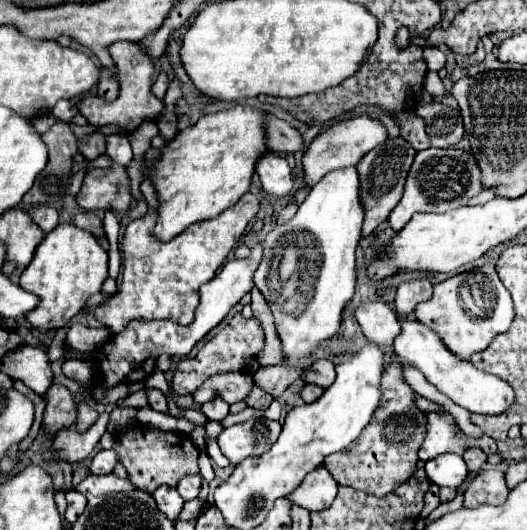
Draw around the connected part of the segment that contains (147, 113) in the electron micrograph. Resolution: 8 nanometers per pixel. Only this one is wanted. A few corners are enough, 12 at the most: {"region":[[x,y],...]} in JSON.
{"region":[[134,43],[110,45],[116,101],[86,95],[78,109],[92,127],[128,133],[156,121],[164,101],[150,93],[152,59]]}

